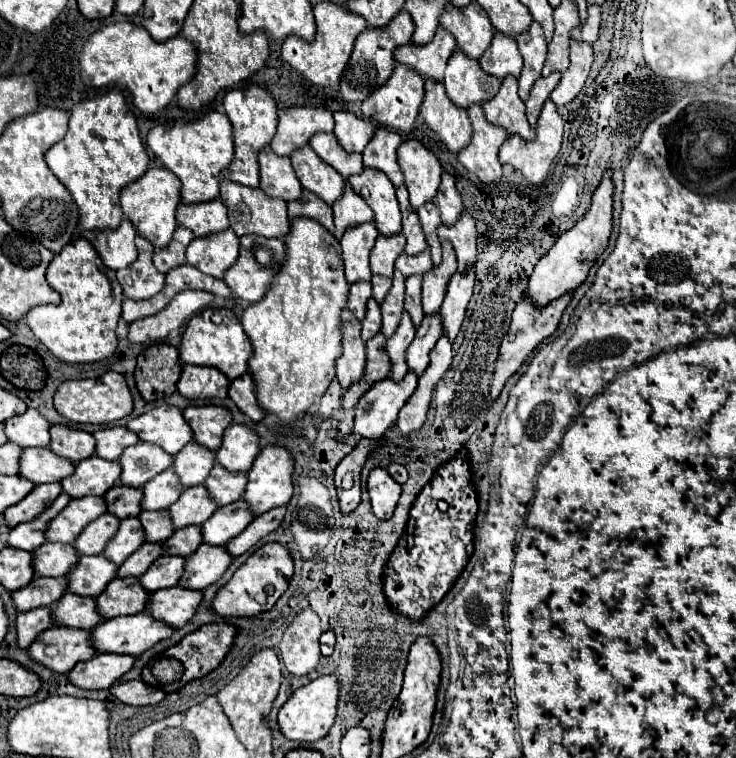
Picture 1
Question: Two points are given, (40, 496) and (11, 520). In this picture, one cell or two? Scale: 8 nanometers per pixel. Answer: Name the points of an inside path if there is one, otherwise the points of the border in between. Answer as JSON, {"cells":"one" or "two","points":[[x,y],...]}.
{"cells":"one","points":[[23,505]]}

